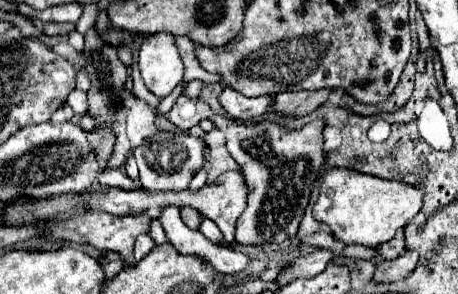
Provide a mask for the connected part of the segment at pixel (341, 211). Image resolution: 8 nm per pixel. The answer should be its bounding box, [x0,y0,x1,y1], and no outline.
[313,168,423,248]

